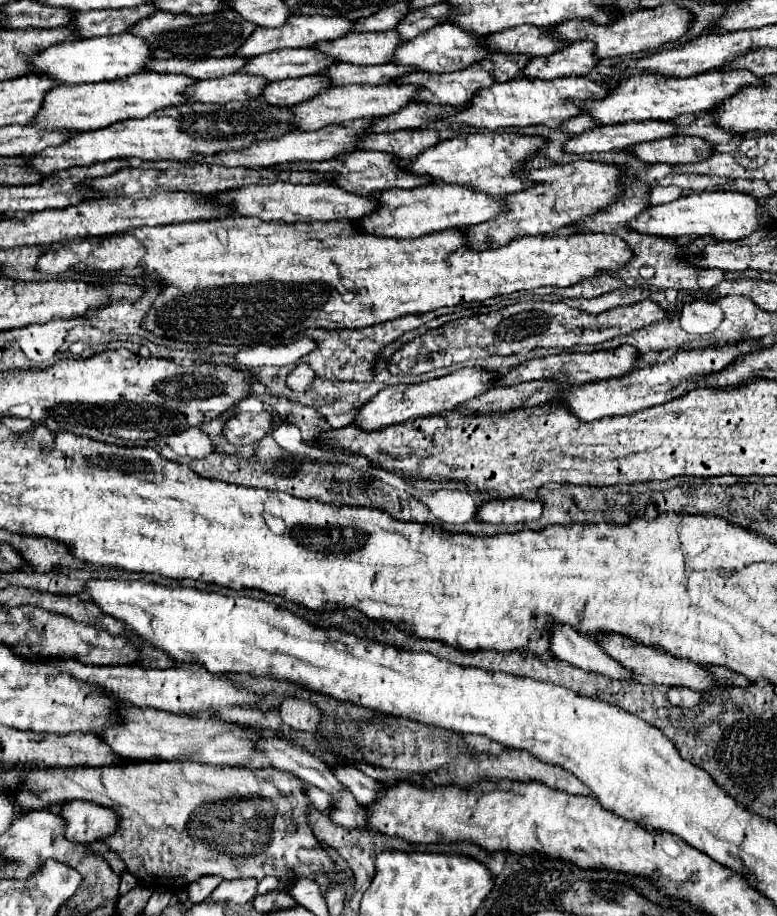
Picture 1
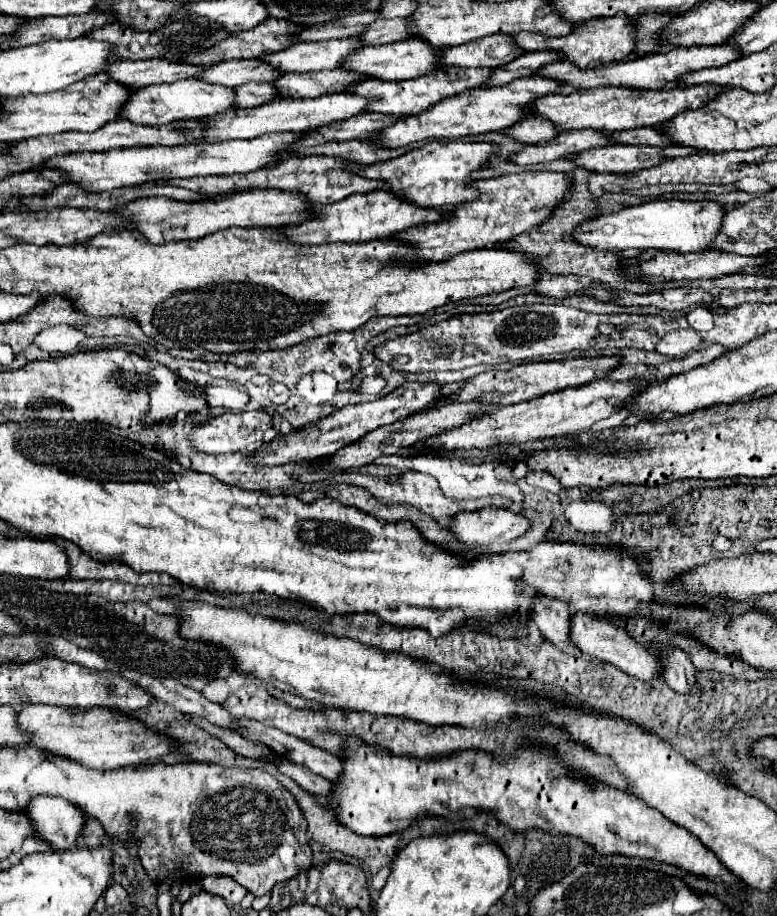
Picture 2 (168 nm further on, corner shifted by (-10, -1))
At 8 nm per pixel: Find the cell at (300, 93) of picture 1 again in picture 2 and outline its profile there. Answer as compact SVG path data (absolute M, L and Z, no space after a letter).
M244 84L236 88L236 106L240 108L248 108L248 106L262 106L264 102L272 102L280 98L280 94L276 94L276 86L272 84Z

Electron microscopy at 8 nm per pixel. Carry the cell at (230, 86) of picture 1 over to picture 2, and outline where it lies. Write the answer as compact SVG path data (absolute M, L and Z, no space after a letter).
M198 78L178 80L172 84L152 84L152 86L138 88L130 96L126 106L122 108L120 116L128 118L136 124L140 122L140 124L148 124L148 126L160 126L160 124L168 124L172 120L216 116L216 114L220 114L220 110L228 110L228 106L234 106L232 98L236 98L236 94L232 94L232 88L216 86L216 84L198 80Z

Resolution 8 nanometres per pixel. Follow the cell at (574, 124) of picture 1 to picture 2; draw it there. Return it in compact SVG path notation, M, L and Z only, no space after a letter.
M524 118L522 122L514 124L512 128L504 130L504 134L528 142L528 144L540 144L540 142L552 142L556 138L556 130L552 130L550 122L540 122L540 118Z

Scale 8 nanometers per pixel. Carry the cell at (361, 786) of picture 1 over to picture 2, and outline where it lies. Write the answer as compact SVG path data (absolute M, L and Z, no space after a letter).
M240 718L238 720L240 726L244 728L244 738L252 740L252 742L262 742L266 746L270 746L272 750L276 750L278 754L284 754L286 758L290 758L292 762L300 764L300 766L308 766L312 772L336 782L342 772L344 772L344 764L342 758L338 758L336 754L316 748L306 740L300 740L296 736L284 734L276 728L264 726L260 722L254 720L246 720Z

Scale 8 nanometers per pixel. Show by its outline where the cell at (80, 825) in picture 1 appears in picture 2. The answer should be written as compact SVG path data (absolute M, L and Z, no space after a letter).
M40 796L26 808L28 818L34 822L40 838L48 840L54 848L72 848L86 828L86 814L80 806L64 802L64 798Z

